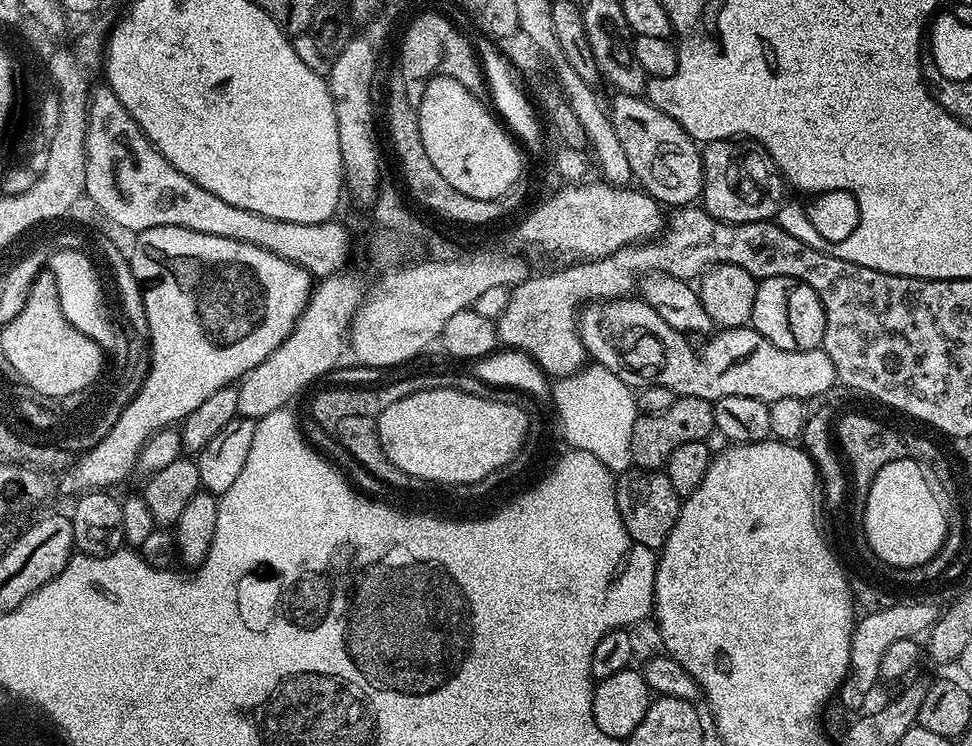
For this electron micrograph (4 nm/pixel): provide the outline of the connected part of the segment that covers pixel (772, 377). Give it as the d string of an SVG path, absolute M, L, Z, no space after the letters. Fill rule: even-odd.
M617 298L615 300L597 300L595 302L589 302L583 305L582 311L578 316L578 327L580 330L580 341L584 343L584 349L589 357L592 356L597 365L601 368L609 368L622 383L627 384L629 388L633 390L639 390L642 388L649 388L650 386L666 386L668 390L676 393L677 397L693 396L694 398L702 398L703 400L717 401L722 398L730 398L731 396L741 396L742 398L758 398L765 402L771 402L778 398L802 398L808 400L813 398L812 396L820 396L823 392L828 392L832 388L832 384L837 383L836 367L834 362L830 360L820 348L814 350L806 350L805 352L795 352L794 350L782 350L778 346L774 346L771 342L765 338L762 334L758 334L756 329L751 326L745 326L742 328L726 328L719 331L716 335L713 335L711 339L707 341L704 349L697 352L691 349L687 345L687 338L685 333L674 330L674 326L670 326L669 323L662 320L662 314L658 314L658 310L651 308L643 298Z

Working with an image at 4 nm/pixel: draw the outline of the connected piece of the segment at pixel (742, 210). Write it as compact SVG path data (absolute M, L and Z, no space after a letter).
M747 138L709 140L703 145L704 190L702 206L715 220L745 224L771 220L785 203L786 181L779 166L761 144Z

